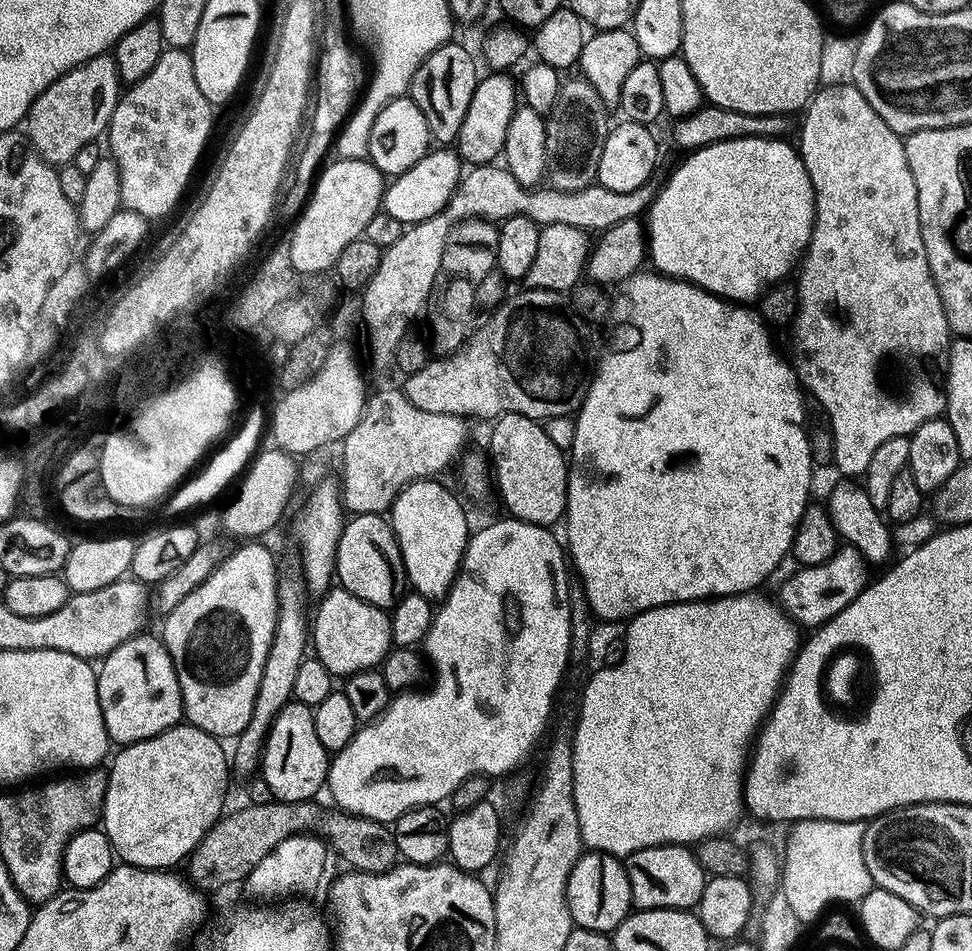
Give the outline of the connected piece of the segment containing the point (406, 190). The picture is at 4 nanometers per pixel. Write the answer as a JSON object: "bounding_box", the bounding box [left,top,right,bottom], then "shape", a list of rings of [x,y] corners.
{"bounding_box":[383,146,462,226],"shape":[[[448,146],[433,147],[410,170],[395,177],[384,189],[383,211],[403,226],[421,224],[434,218],[450,202],[454,190],[460,185],[462,161]]]}

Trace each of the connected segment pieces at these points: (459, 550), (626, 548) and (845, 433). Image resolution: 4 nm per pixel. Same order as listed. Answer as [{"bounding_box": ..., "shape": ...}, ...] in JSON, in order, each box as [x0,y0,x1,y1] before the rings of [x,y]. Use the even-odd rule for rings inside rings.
[{"bounding_box":[390,478,470,602],"shape":[[[433,478],[407,484],[390,509],[390,523],[402,550],[407,583],[411,591],[433,602],[443,600],[455,582],[470,535],[463,502],[440,482]]]},{"bounding_box":[566,270,812,622],"shape":[[[644,270],[644,271],[641,271],[641,272],[640,272],[640,273],[639,273],[639,274],[637,274],[637,275],[635,275],[635,276],[633,276],[633,277],[632,277],[632,279],[631,279],[631,280],[629,280],[629,281],[627,281],[627,284],[626,284],[626,288],[628,288],[628,317],[626,317],[626,318],[625,318],[625,320],[624,320],[624,321],[622,321],[622,322],[621,322],[621,324],[620,324],[620,325],[618,325],[618,326],[617,326],[617,328],[616,328],[616,333],[614,333],[614,334],[613,334],[613,336],[612,336],[612,341],[611,341],[611,340],[610,340],[610,339],[609,339],[609,340],[608,340],[608,341],[607,341],[607,344],[606,344],[606,351],[605,351],[605,353],[604,353],[604,355],[603,355],[603,357],[602,357],[602,359],[601,359],[601,361],[600,361],[600,369],[599,369],[599,370],[598,370],[598,371],[597,371],[597,372],[596,372],[596,377],[595,377],[595,378],[594,378],[594,382],[593,382],[593,383],[592,383],[592,385],[591,385],[591,386],[590,386],[590,390],[589,390],[589,391],[588,391],[588,393],[587,393],[587,394],[586,394],[586,398],[585,398],[585,399],[584,399],[584,405],[582,405],[582,407],[581,407],[581,408],[580,408],[580,410],[579,410],[579,412],[577,412],[577,413],[575,413],[575,418],[576,418],[576,429],[575,429],[575,430],[574,430],[574,446],[573,446],[573,447],[572,447],[572,450],[571,450],[571,453],[570,453],[570,467],[569,467],[569,469],[568,469],[568,511],[567,511],[567,513],[566,513],[566,525],[567,525],[567,524],[568,524],[568,544],[567,544],[567,540],[566,540],[566,552],[567,552],[567,555],[568,555],[568,556],[569,556],[569,557],[570,557],[570,564],[571,564],[571,567],[572,567],[572,568],[573,568],[573,569],[574,569],[574,572],[575,572],[575,575],[576,575],[576,576],[577,576],[577,577],[578,577],[578,581],[579,581],[579,582],[580,582],[580,584],[581,584],[581,585],[582,585],[582,587],[583,587],[583,588],[584,588],[584,590],[585,590],[585,598],[587,598],[587,600],[588,600],[588,604],[589,604],[589,610],[590,610],[590,612],[591,612],[591,613],[592,613],[592,615],[593,615],[593,617],[595,617],[595,619],[596,619],[596,620],[597,620],[597,621],[600,621],[600,620],[621,620],[621,622],[627,622],[627,621],[629,621],[629,620],[631,620],[631,619],[632,619],[632,617],[633,617],[633,616],[637,616],[637,615],[638,615],[638,614],[639,614],[639,612],[645,612],[645,611],[646,611],[646,610],[650,610],[650,609],[651,609],[651,608],[657,608],[657,607],[658,607],[658,606],[662,606],[662,605],[663,605],[663,604],[681,604],[681,603],[682,603],[682,602],[686,602],[686,601],[687,601],[687,600],[707,600],[707,599],[709,599],[709,598],[715,598],[715,597],[717,597],[717,596],[738,596],[738,595],[740,595],[740,593],[741,593],[741,592],[750,592],[750,591],[753,591],[753,590],[756,590],[756,589],[759,589],[759,587],[758,587],[758,586],[759,586],[759,584],[760,584],[760,583],[762,583],[762,582],[763,582],[763,580],[764,580],[764,579],[766,579],[766,578],[767,578],[767,576],[768,576],[768,575],[770,575],[770,574],[771,574],[771,572],[772,572],[772,571],[774,571],[774,570],[775,570],[775,568],[776,568],[776,567],[778,567],[778,566],[779,566],[779,564],[780,564],[780,563],[782,563],[782,562],[783,562],[783,560],[784,560],[784,556],[785,556],[785,560],[786,560],[786,557],[787,557],[787,556],[788,556],[788,555],[789,555],[789,553],[791,553],[791,551],[792,551],[792,539],[793,539],[793,538],[794,538],[794,534],[795,534],[795,533],[796,533],[796,527],[797,527],[797,526],[798,526],[798,522],[799,522],[799,521],[800,521],[800,519],[801,519],[801,518],[802,518],[802,514],[803,514],[803,513],[804,513],[804,509],[805,509],[805,508],[807,508],[807,507],[808,507],[808,505],[809,505],[809,503],[810,503],[810,497],[808,497],[808,491],[810,491],[810,490],[811,490],[811,488],[812,488],[812,448],[811,448],[811,446],[810,446],[810,445],[808,445],[808,436],[807,436],[807,434],[806,434],[806,433],[804,433],[804,404],[803,404],[803,402],[802,402],[802,401],[800,401],[800,388],[801,388],[801,392],[802,392],[802,384],[801,384],[801,381],[800,381],[800,384],[799,384],[799,382],[798,382],[798,381],[796,381],[796,372],[795,372],[795,370],[794,370],[794,369],[792,369],[792,368],[791,368],[791,366],[790,366],[790,365],[788,365],[788,364],[787,364],[787,362],[786,362],[786,361],[784,361],[784,356],[783,356],[783,354],[782,354],[782,353],[780,353],[780,352],[779,352],[779,350],[778,350],[778,349],[776,349],[776,344],[775,344],[775,342],[774,342],[774,341],[772,341],[772,332],[771,332],[771,331],[773,331],[773,329],[772,329],[772,328],[771,328],[771,327],[769,327],[769,325],[768,325],[768,324],[767,324],[767,323],[766,323],[766,321],[765,321],[765,319],[764,319],[764,317],[763,317],[763,316],[761,316],[761,315],[760,315],[760,313],[759,313],[759,311],[756,311],[756,310],[753,310],[753,309],[752,309],[752,312],[751,312],[751,310],[750,310],[750,309],[748,309],[748,308],[751,308],[751,307],[748,307],[748,306],[745,306],[745,305],[744,305],[744,304],[743,304],[743,303],[740,303],[740,302],[733,302],[733,301],[731,301],[731,300],[725,300],[725,299],[724,299],[724,297],[723,297],[723,296],[715,296],[715,295],[714,295],[714,293],[712,293],[712,292],[707,292],[707,290],[706,290],[706,289],[704,289],[704,288],[700,288],[700,287],[699,287],[699,286],[698,286],[698,285],[696,285],[696,284],[690,284],[690,283],[688,283],[688,281],[687,281],[687,280],[674,280],[674,279],[672,279],[672,277],[671,277],[671,276],[662,276],[662,275],[660,275],[660,273],[659,273],[659,272],[657,272],[657,271],[655,271],[655,270]]]},{"bounding_box":[794,83,954,478],"shape":[[[850,83],[850,84],[846,84],[846,85],[830,85],[830,86],[828,86],[828,87],[821,87],[821,88],[820,88],[820,89],[819,89],[819,91],[817,91],[817,92],[816,92],[816,93],[815,93],[815,95],[813,95],[813,97],[812,97],[812,99],[811,99],[811,100],[809,100],[809,101],[808,101],[808,103],[807,103],[807,105],[806,105],[806,107],[805,107],[805,108],[804,108],[804,109],[803,109],[803,112],[802,112],[802,117],[803,117],[803,116],[804,116],[804,125],[802,125],[802,126],[801,126],[801,128],[800,128],[800,144],[799,144],[799,143],[798,143],[798,151],[799,151],[799,154],[800,154],[800,157],[801,157],[801,158],[802,158],[802,162],[803,162],[803,163],[804,163],[804,165],[805,165],[805,166],[806,166],[806,170],[807,170],[807,171],[808,171],[808,173],[809,173],[809,174],[810,174],[810,182],[811,182],[811,183],[812,183],[812,189],[813,189],[813,190],[814,190],[814,194],[815,194],[815,195],[816,195],[816,203],[817,203],[817,205],[819,205],[819,208],[818,208],[818,212],[819,212],[819,215],[817,215],[817,217],[816,217],[816,224],[815,224],[815,226],[813,226],[813,228],[812,228],[812,241],[811,241],[811,242],[810,242],[810,243],[809,243],[809,244],[808,244],[808,250],[807,250],[807,252],[805,252],[805,253],[804,253],[804,255],[803,255],[803,257],[802,257],[802,269],[803,269],[803,268],[804,268],[804,273],[802,273],[802,274],[801,274],[801,276],[800,276],[800,280],[799,280],[799,279],[798,279],[798,287],[799,287],[799,290],[800,290],[800,315],[799,315],[799,316],[797,316],[797,317],[796,317],[796,319],[795,319],[795,321],[794,321],[794,329],[795,329],[795,328],[796,328],[796,336],[797,336],[797,338],[798,338],[798,339],[800,339],[800,348],[801,348],[801,350],[802,350],[802,351],[804,351],[804,364],[805,364],[805,366],[806,366],[806,367],[808,367],[808,384],[807,384],[807,380],[806,380],[806,388],[807,388],[807,391],[808,391],[808,388],[809,388],[809,390],[810,390],[810,391],[812,391],[812,392],[813,392],[813,394],[814,394],[814,395],[816,395],[816,400],[817,400],[817,402],[818,402],[818,403],[820,403],[820,404],[821,404],[821,406],[822,406],[822,407],[824,407],[824,408],[825,408],[825,410],[826,410],[826,411],[828,411],[828,420],[829,420],[829,422],[830,422],[830,423],[832,423],[832,456],[833,456],[833,458],[834,458],[834,459],[836,459],[836,468],[837,468],[837,470],[838,470],[838,471],[840,471],[840,472],[841,472],[841,474],[840,474],[840,476],[841,476],[841,477],[844,477],[844,478],[860,478],[860,477],[863,477],[863,474],[864,474],[864,471],[865,471],[865,470],[866,470],[866,466],[870,466],[870,458],[874,458],[874,450],[878,450],[878,446],[882,446],[882,442],[886,442],[886,441],[887,441],[887,440],[889,440],[889,439],[890,439],[890,438],[898,438],[898,437],[899,437],[899,436],[906,436],[906,437],[909,437],[909,436],[911,436],[911,435],[912,435],[912,432],[913,432],[913,431],[914,431],[914,430],[918,430],[918,426],[919,426],[919,425],[920,425],[920,424],[921,424],[921,423],[922,423],[922,422],[928,422],[928,421],[930,421],[930,420],[935,420],[935,419],[937,419],[937,418],[940,418],[940,417],[943,417],[943,416],[944,416],[944,415],[945,415],[945,412],[946,412],[946,392],[945,392],[945,389],[944,389],[944,388],[943,388],[943,387],[940,387],[940,388],[936,388],[936,380],[935,380],[935,376],[936,376],[936,375],[938,375],[938,374],[939,374],[939,372],[940,372],[940,375],[941,375],[941,372],[942,372],[942,361],[943,361],[943,360],[944,360],[944,359],[945,359],[945,357],[947,357],[947,356],[948,356],[948,354],[949,354],[949,352],[950,352],[950,345],[951,345],[951,344],[952,344],[952,343],[953,343],[953,340],[954,340],[954,332],[953,332],[953,329],[952,329],[952,328],[951,328],[951,327],[950,327],[950,321],[949,321],[949,319],[948,319],[948,310],[947,310],[947,308],[945,308],[945,307],[944,307],[944,299],[943,299],[943,298],[942,298],[942,297],[940,297],[940,291],[939,291],[939,290],[938,290],[938,286],[937,286],[937,285],[936,285],[936,280],[935,280],[935,279],[934,279],[934,278],[933,278],[933,277],[932,277],[932,271],[931,271],[931,270],[930,270],[930,262],[929,262],[929,261],[928,261],[928,259],[927,259],[927,258],[926,258],[926,246],[925,246],[925,245],[924,245],[924,243],[923,243],[923,242],[922,242],[922,230],[921,230],[921,229],[920,229],[920,222],[919,222],[919,220],[918,220],[918,190],[917,190],[917,189],[916,189],[916,187],[915,187],[915,186],[914,186],[914,174],[913,174],[913,173],[912,173],[912,171],[911,171],[911,170],[910,170],[910,166],[909,166],[909,165],[908,165],[908,163],[907,163],[907,162],[906,162],[906,150],[905,150],[905,149],[904,149],[904,142],[903,142],[903,139],[902,139],[902,136],[901,136],[901,133],[899,133],[899,132],[895,132],[895,131],[894,131],[894,130],[890,130],[890,126],[886,126],[886,122],[882,122],[882,118],[881,118],[881,117],[880,117],[880,116],[879,116],[879,114],[877,114],[877,112],[876,112],[876,111],[875,111],[875,110],[874,110],[874,106],[870,106],[870,102],[869,102],[869,101],[868,101],[868,99],[866,99],[866,98],[865,98],[865,96],[864,96],[864,95],[863,95],[863,94],[861,94],[861,93],[860,93],[860,91],[859,91],[859,90],[858,90],[858,89],[856,89],[856,86],[855,86],[855,84],[853,84],[853,83]],[[828,196],[836,196],[836,201],[834,201],[834,202],[833,202],[833,204],[832,204],[832,200],[831,200],[831,198],[830,198],[830,197],[828,197]],[[831,204],[832,204],[832,208],[833,208],[833,210],[834,210],[834,211],[836,211],[836,212],[840,212],[840,211],[842,211],[842,210],[843,210],[843,208],[844,208],[844,220],[832,220],[832,221],[830,221],[830,222],[829,222],[829,224],[828,224],[828,220],[827,220],[827,218],[826,218],[826,217],[824,217],[824,216],[828,216],[828,215],[830,215],[830,214],[831,214],[831,212],[832,212],[832,208],[831,208]],[[828,228],[829,228],[829,230],[830,230],[830,231],[832,231],[832,232],[833,232],[833,236],[832,236],[832,244],[828,244]]]}]

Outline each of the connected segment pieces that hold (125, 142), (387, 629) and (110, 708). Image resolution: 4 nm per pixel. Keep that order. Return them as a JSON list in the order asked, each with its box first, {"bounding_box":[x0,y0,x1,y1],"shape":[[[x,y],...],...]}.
[{"bounding_box":[106,47,214,222],"shape":[[[165,47],[164,53],[154,62],[154,70],[146,74],[136,84],[129,84],[123,89],[120,101],[116,104],[114,114],[108,123],[106,141],[110,151],[110,159],[118,166],[118,174],[122,178],[121,205],[130,211],[147,217],[155,222],[164,216],[180,200],[200,155],[204,152],[204,143],[212,132],[212,112],[214,106],[198,90],[198,82],[194,79],[194,62],[191,51],[183,48]]]},{"bounding_box":[310,586,394,678],"shape":[[[339,586],[329,588],[319,600],[321,600],[320,605],[317,608],[315,605],[314,619],[310,624],[310,644],[314,649],[315,659],[320,660],[322,666],[326,666],[326,670],[330,670],[333,678],[347,678],[383,665],[389,652],[394,648],[391,615],[383,608],[370,606],[370,602],[362,602],[362,598],[354,598],[354,594],[350,594],[350,590]]]},{"bounding_box":[96,634,184,744],"shape":[[[141,634],[122,642],[99,661],[96,674],[98,702],[106,722],[109,741],[133,744],[181,723],[184,703],[176,671],[163,639]]]}]

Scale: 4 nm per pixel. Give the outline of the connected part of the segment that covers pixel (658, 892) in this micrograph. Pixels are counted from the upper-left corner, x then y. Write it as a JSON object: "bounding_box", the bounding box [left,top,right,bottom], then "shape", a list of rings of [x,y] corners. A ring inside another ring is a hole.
{"bounding_box":[623,844,706,909],"shape":[[[659,844],[643,848],[623,857],[626,878],[630,878],[630,894],[637,909],[682,908],[695,909],[702,898],[706,874],[698,862],[695,851],[682,844]]]}

